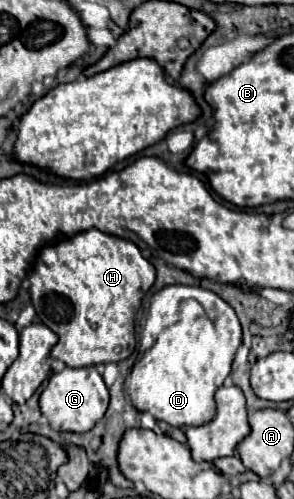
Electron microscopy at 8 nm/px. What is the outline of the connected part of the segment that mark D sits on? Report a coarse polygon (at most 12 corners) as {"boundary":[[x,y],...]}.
{"boundary":[[199,286],[151,298],[133,406],[179,428],[215,416],[241,324]]}

